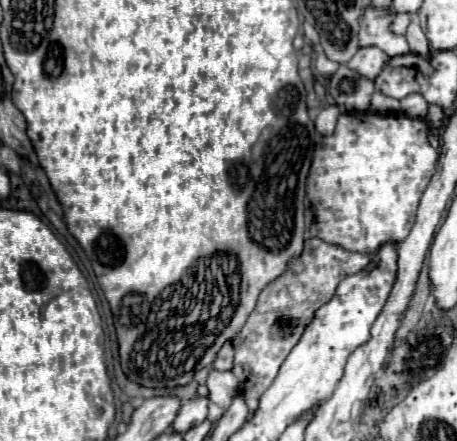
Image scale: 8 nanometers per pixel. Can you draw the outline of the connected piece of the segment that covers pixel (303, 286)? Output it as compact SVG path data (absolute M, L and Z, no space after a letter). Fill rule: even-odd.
M310 237L304 241L302 257L298 257L298 261L292 261L290 269L282 277L278 277L278 281L272 281L270 285L266 285L266 289L262 289L256 309L252 311L246 325L234 339L232 373L240 381L240 391L248 405L248 417L256 413L260 397L272 385L280 365L284 363L288 353L296 347L304 329L314 319L316 311L332 299L338 283L344 277L366 269L370 263L372 255L366 257L360 253L350 253L318 237Z

